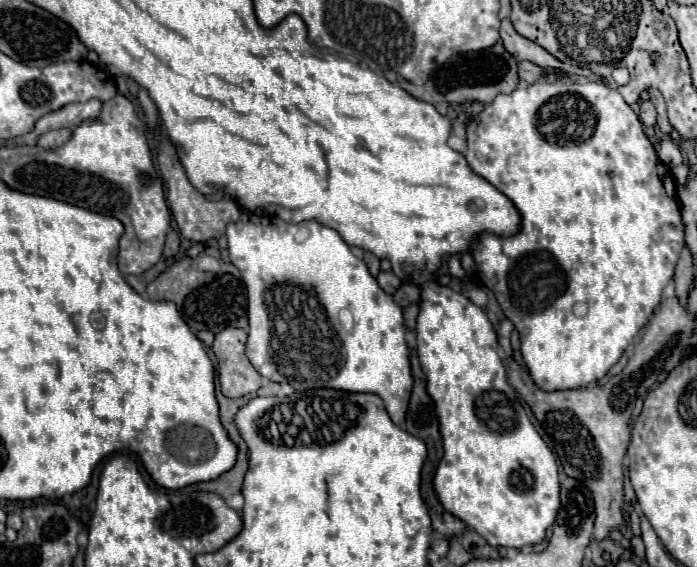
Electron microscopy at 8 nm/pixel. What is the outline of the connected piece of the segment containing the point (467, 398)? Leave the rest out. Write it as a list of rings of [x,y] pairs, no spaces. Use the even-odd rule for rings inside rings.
[[[438,282],[422,286],[422,304],[416,324],[418,358],[428,378],[428,394],[436,404],[440,434],[444,440],[444,458],[434,476],[434,490],[442,506],[476,530],[490,546],[522,548],[540,544],[546,530],[556,522],[560,508],[558,466],[554,454],[532,426],[514,388],[506,380],[506,368],[498,356],[498,338],[494,324],[482,308],[466,296],[456,294]]]

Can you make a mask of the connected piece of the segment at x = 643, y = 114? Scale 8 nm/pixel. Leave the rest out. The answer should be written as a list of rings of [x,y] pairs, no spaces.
[[[642,100],[642,104],[640,104],[640,122],[644,126],[654,126],[656,124],[656,108],[650,100]]]

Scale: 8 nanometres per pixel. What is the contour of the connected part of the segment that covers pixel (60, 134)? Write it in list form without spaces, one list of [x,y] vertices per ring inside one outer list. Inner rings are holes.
[[[60,128],[60,130],[50,130],[38,138],[38,146],[42,148],[58,148],[64,142],[68,142],[72,136],[72,128]]]

